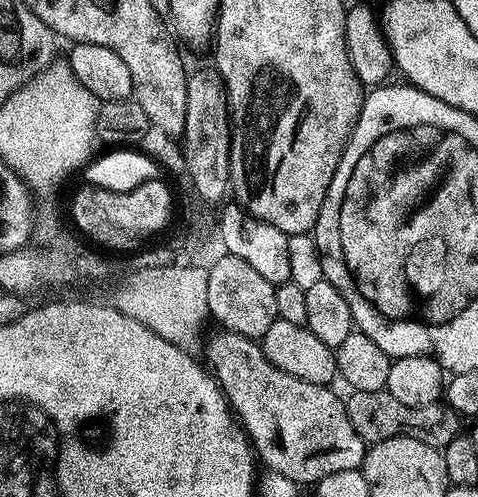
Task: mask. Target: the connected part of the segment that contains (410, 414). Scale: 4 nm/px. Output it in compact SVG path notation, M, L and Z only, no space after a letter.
M386 389L351 391L348 394L348 397L345 397L345 404L349 423L353 423L353 429L357 431L357 435L361 435L361 439L366 441L368 446L381 443L385 439L408 437L417 439L417 443L425 443L429 447L442 451L446 445L453 443L455 437L460 436L460 414L447 403L409 407L406 403L393 399L393 395L389 395Z

